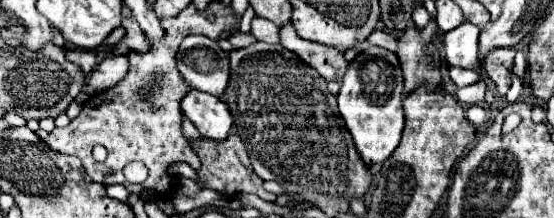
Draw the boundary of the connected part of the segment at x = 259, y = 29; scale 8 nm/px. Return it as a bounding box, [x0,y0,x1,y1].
[251,17,279,43]

